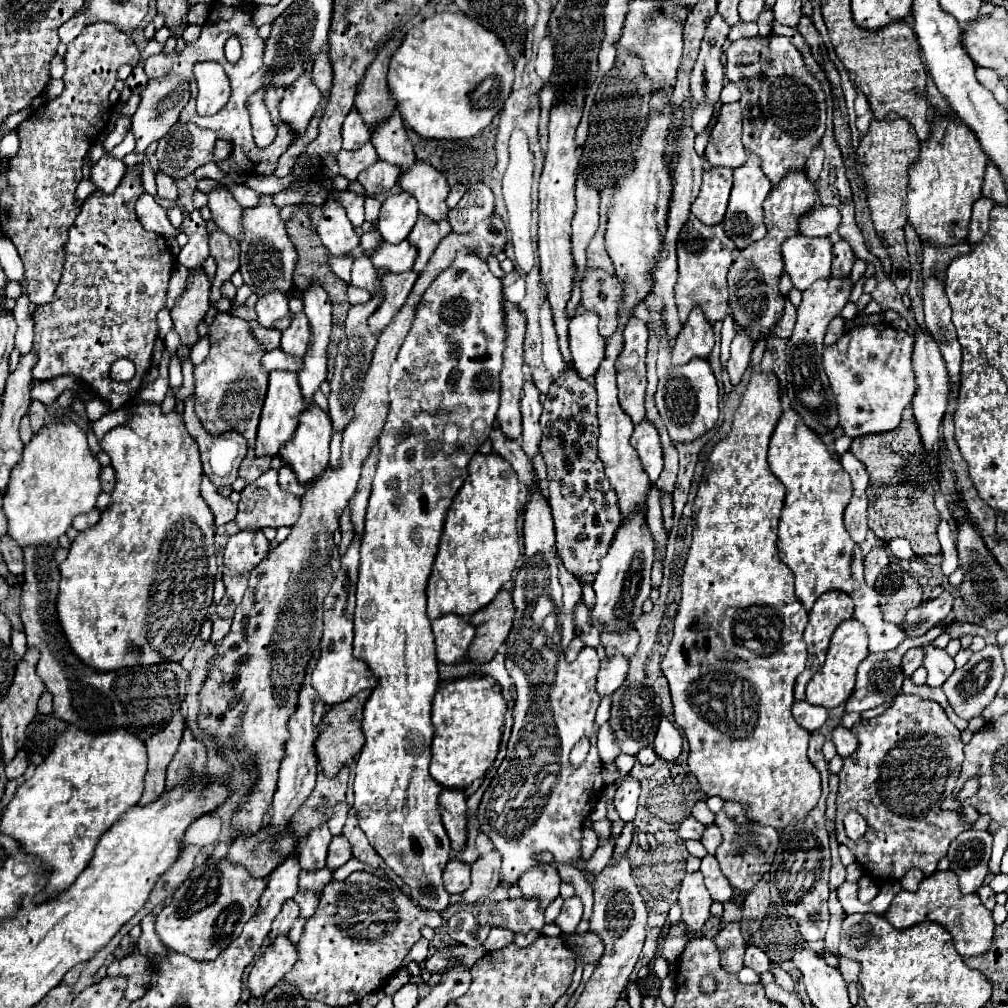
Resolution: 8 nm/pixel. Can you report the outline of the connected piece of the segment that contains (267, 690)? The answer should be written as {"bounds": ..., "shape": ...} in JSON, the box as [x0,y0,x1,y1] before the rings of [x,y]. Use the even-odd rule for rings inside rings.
{"bounds":[199,214,509,836],"shape":[[[491,214],[485,220],[481,220],[471,232],[467,234],[457,234],[451,232],[447,234],[441,244],[437,246],[437,250],[433,252],[429,264],[425,266],[425,270],[419,274],[407,302],[401,306],[401,310],[395,314],[395,318],[391,320],[391,324],[379,334],[375,352],[373,352],[373,360],[371,366],[365,374],[365,382],[363,382],[363,392],[355,404],[355,418],[351,420],[351,424],[345,428],[343,434],[343,442],[341,442],[341,468],[327,468],[317,480],[307,484],[307,492],[301,498],[301,518],[297,520],[297,524],[293,526],[289,538],[285,542],[281,542],[277,548],[273,548],[269,552],[269,556],[265,558],[265,562],[261,562],[249,576],[249,588],[241,600],[241,604],[235,610],[233,616],[233,626],[229,636],[225,636],[225,640],[221,640],[221,644],[217,644],[217,658],[213,660],[213,666],[209,668],[209,678],[205,680],[205,686],[199,694],[201,700],[201,716],[199,716],[199,726],[201,730],[209,732],[211,736],[215,736],[217,744],[221,746],[221,752],[229,758],[229,760],[239,760],[243,762],[249,756],[257,758],[257,766],[259,766],[259,780],[255,784],[255,788],[251,790],[251,794],[247,796],[245,804],[235,812],[233,816],[233,826],[239,830],[239,836],[247,836],[253,834],[261,828],[263,824],[263,816],[267,812],[267,808],[271,806],[273,800],[273,792],[277,788],[277,772],[283,760],[283,746],[285,740],[289,736],[287,732],[287,720],[293,714],[293,708],[297,704],[297,694],[301,690],[303,678],[305,678],[305,670],[307,664],[321,640],[323,634],[323,598],[329,592],[331,584],[333,584],[333,570],[329,566],[331,560],[331,550],[333,550],[333,532],[339,528],[339,520],[337,514],[343,512],[343,508],[347,506],[349,498],[353,496],[355,488],[357,488],[357,480],[361,476],[361,464],[365,460],[365,456],[369,456],[369,448],[371,444],[377,440],[377,436],[383,430],[387,412],[389,412],[389,370],[391,364],[397,358],[397,352],[405,340],[405,336],[411,330],[413,318],[415,318],[415,308],[421,302],[421,296],[425,294],[425,288],[429,288],[433,284],[433,280],[453,264],[457,252],[475,252],[477,256],[481,256],[483,262],[487,262],[489,256],[499,256],[505,246],[509,244],[507,240],[507,232],[505,232],[505,222],[497,216]],[[229,744],[235,744],[233,750],[227,750]]]}

